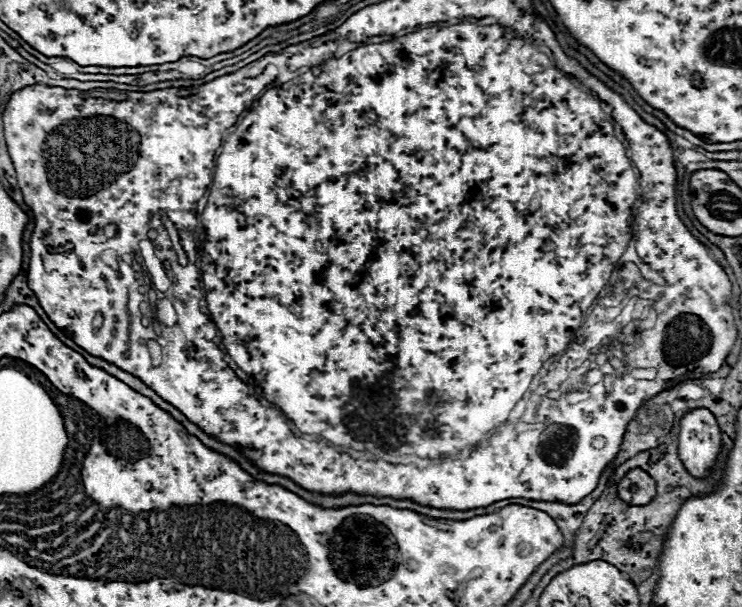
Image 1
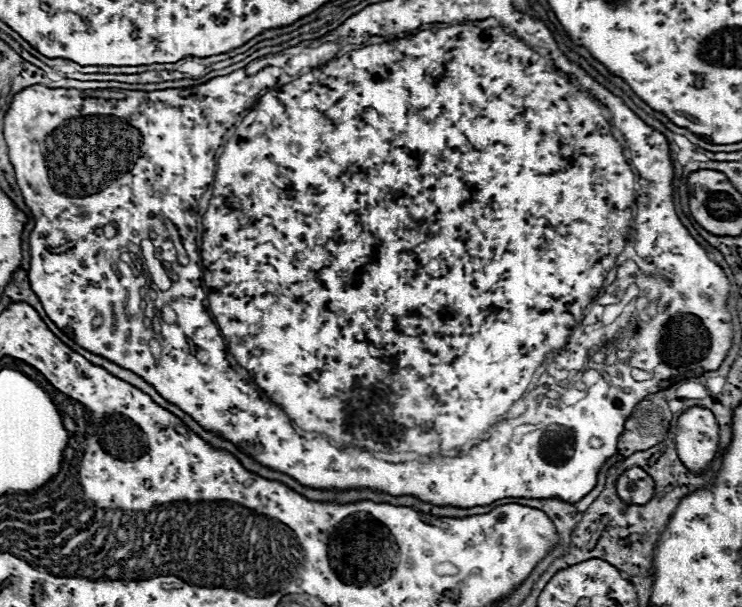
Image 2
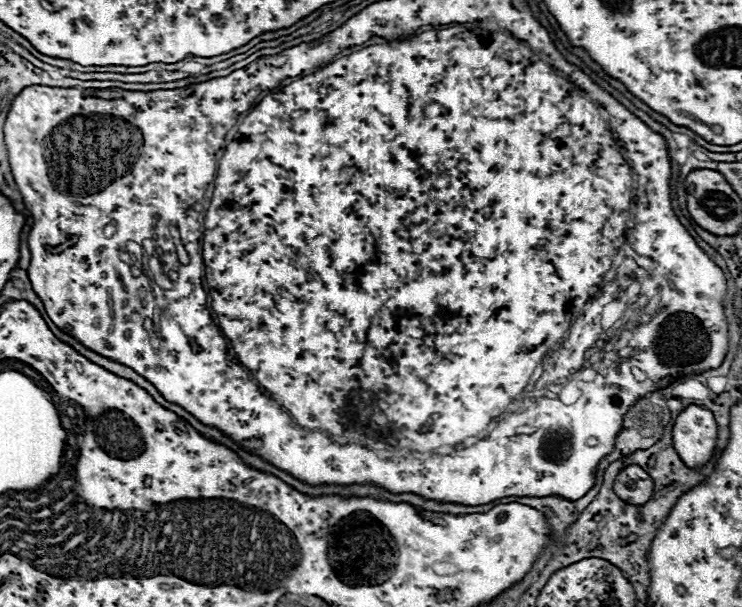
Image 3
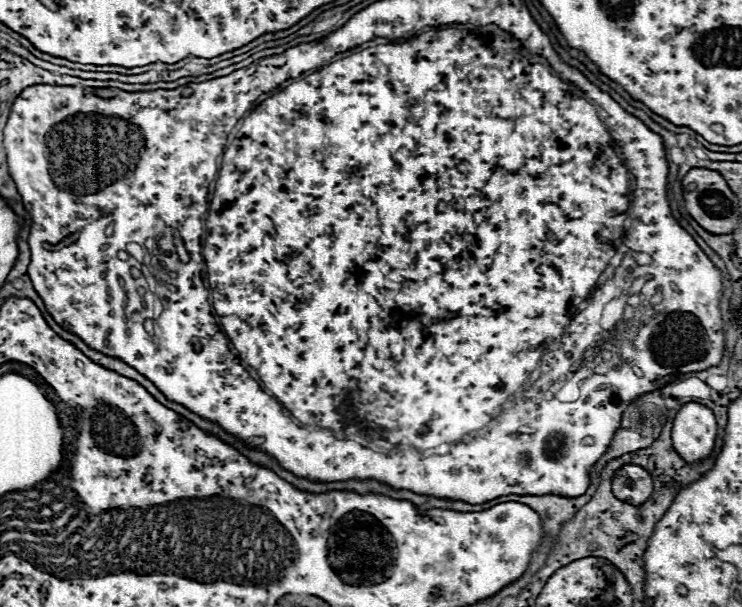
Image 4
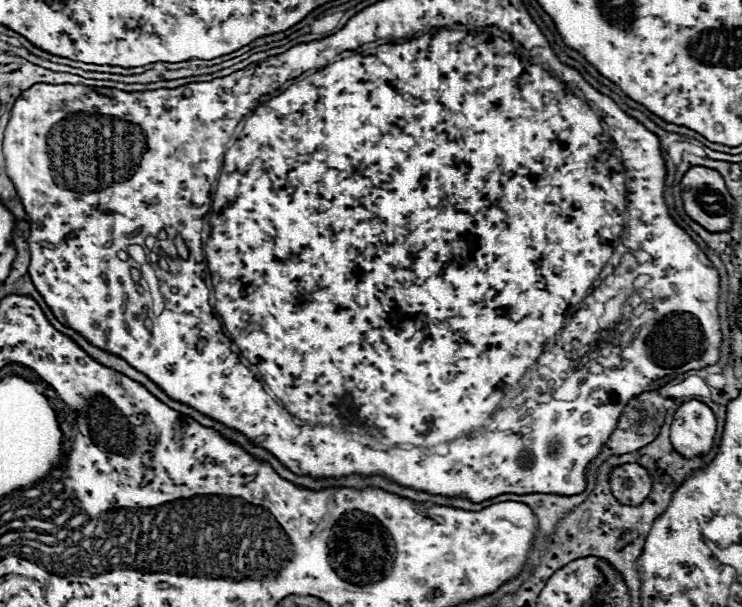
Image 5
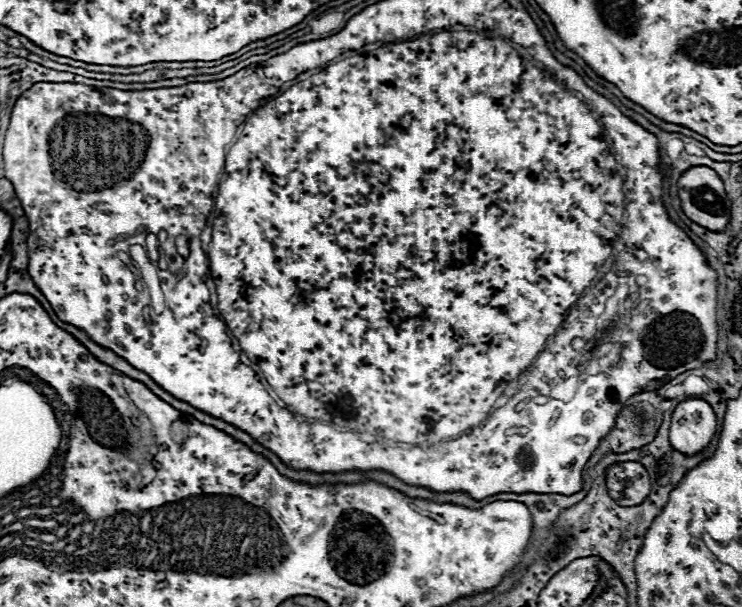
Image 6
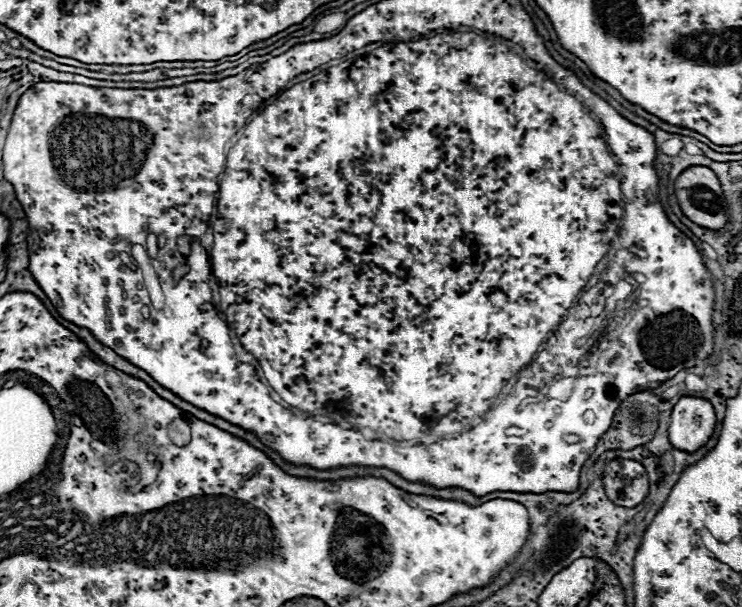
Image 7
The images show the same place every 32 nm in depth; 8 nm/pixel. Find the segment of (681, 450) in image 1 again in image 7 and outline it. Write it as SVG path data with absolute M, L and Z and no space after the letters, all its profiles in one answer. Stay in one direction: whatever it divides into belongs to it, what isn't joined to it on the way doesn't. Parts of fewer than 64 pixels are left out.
M682 396L672 408L668 436L674 448L694 452L706 444L716 426L716 414L708 400Z

